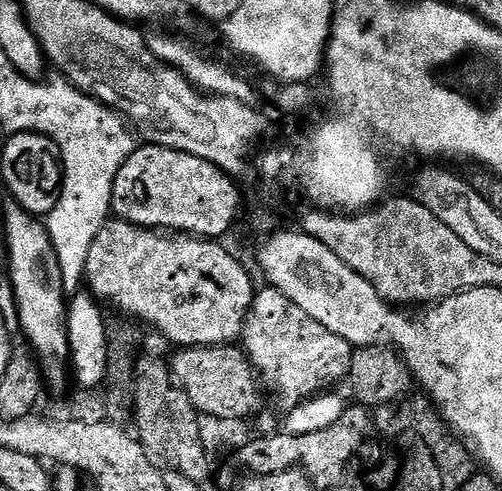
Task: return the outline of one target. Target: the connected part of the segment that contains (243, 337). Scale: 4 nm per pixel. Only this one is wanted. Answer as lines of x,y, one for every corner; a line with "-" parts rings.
262,287
262,291
260,288
254,294
239,339
260,382
277,394
282,408
298,407
306,399
322,394
331,383
340,379
342,382
348,376
355,348
343,337
331,333
331,329
323,329
315,317
307,317
295,301
274,287

